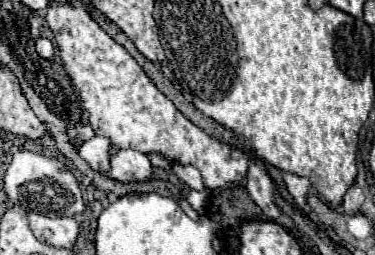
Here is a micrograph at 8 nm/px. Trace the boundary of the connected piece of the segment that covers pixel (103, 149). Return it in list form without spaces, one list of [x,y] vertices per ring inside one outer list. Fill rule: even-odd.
[[[93,136],[79,148],[81,158],[97,172],[107,174],[111,168],[111,140],[105,136]]]

